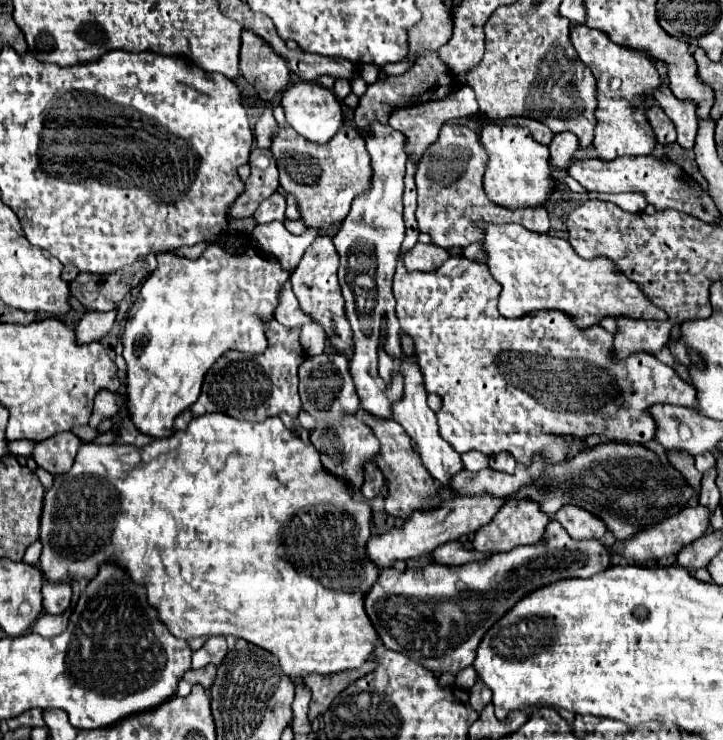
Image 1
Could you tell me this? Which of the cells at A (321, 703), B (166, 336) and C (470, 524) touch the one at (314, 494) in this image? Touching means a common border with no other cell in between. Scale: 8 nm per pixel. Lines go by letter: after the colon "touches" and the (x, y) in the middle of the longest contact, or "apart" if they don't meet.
A: touches (338, 672)
B: touches (166, 437)
C: touches (369, 556)

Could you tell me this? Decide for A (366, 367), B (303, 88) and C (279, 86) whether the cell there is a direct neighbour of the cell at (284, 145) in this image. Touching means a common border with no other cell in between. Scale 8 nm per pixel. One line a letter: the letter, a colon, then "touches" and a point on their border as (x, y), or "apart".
A: touches (370, 177)
B: touches (311, 140)
C: apart

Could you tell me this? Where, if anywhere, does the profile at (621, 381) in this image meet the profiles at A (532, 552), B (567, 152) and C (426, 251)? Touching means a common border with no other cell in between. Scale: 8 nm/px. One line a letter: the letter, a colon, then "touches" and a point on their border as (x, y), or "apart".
A: apart
B: apart
C: touches (419, 270)

